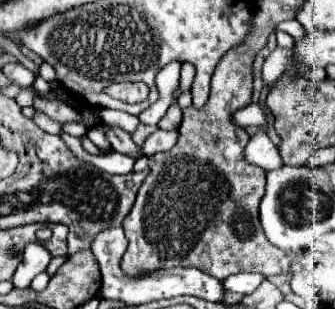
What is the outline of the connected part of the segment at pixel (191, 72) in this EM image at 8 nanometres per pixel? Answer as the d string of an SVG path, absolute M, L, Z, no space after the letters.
M183 63L183 69L181 69L181 85L179 85L181 93L187 93L187 91L191 91L193 77L195 77L195 69L193 69L193 65L189 65L189 63Z

